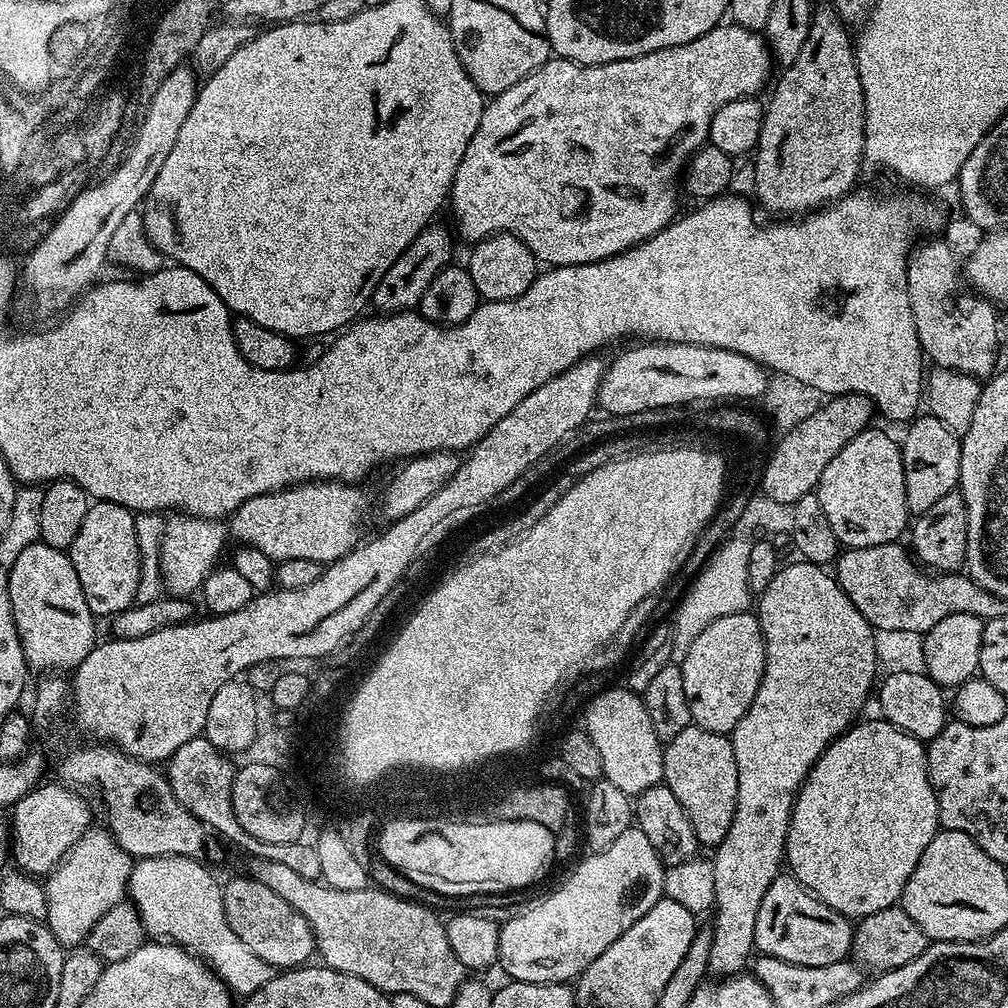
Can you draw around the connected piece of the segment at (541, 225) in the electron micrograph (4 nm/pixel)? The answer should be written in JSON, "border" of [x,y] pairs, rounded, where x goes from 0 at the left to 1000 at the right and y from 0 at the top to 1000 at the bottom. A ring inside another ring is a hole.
{"border":[[[715,22],[696,34],[696,38],[688,38],[688,42],[665,46],[661,50],[649,50],[633,58],[604,63],[570,63],[567,60],[545,58],[535,69],[527,71],[522,77],[506,85],[506,89],[483,100],[478,121],[474,121],[474,129],[470,129],[470,137],[466,137],[466,145],[462,145],[462,153],[458,153],[458,161],[454,161],[454,169],[450,173],[446,206],[448,202],[448,214],[452,217],[451,229],[454,234],[456,229],[457,236],[468,238],[467,240],[475,240],[494,230],[505,230],[532,253],[537,263],[554,266],[600,258],[644,238],[671,217],[673,180],[683,160],[703,142],[702,130],[708,113],[712,113],[712,109],[716,109],[720,101],[728,101],[737,95],[750,95],[753,87],[761,81],[766,67],[768,68],[768,57],[761,39],[753,31],[738,28],[729,22]]]}

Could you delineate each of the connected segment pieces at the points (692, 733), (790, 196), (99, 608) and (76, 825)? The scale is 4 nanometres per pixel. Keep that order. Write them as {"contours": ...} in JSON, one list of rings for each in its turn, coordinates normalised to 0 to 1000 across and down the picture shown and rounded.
{"contours":[[[[686,717],[677,728],[662,735],[658,743],[658,777],[663,779],[677,804],[681,804],[691,838],[714,837],[720,831],[720,823],[724,823],[724,815],[728,815],[732,796],[732,760],[728,756],[725,733],[719,727],[696,724]]],[[[811,3],[806,9],[806,21],[804,22],[804,34],[800,34],[800,43],[796,45],[796,50],[792,50],[792,58],[788,58],[786,63],[777,68],[774,80],[770,83],[770,88],[766,91],[766,96],[760,99],[758,109],[758,120],[756,121],[756,133],[750,142],[748,152],[748,162],[750,164],[750,188],[749,197],[754,197],[754,202],[762,210],[767,210],[770,216],[790,216],[803,208],[809,208],[824,203],[826,200],[840,194],[842,190],[850,186],[849,174],[857,163],[857,114],[859,105],[857,104],[857,90],[855,81],[851,77],[851,65],[849,64],[849,49],[847,47],[847,36],[841,33],[842,25],[833,16],[832,12],[825,7],[824,3]]],[[[104,496],[92,499],[77,526],[77,534],[73,534],[70,544],[66,545],[67,553],[73,558],[73,565],[77,565],[77,577],[81,577],[81,589],[85,589],[85,601],[89,601],[92,611],[96,613],[113,612],[135,598],[139,573],[139,547],[137,530],[133,530],[134,517],[135,512],[127,504]]],[[[41,777],[28,785],[23,792],[14,799],[10,809],[10,849],[14,854],[15,860],[21,865],[28,866],[32,871],[44,871],[55,865],[60,854],[66,849],[67,844],[81,831],[81,827],[92,820],[91,802],[82,794],[80,787],[76,783],[63,777],[56,778]]]]}

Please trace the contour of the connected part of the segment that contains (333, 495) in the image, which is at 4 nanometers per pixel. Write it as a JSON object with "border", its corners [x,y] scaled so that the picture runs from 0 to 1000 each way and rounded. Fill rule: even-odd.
{"border":[[[307,478],[291,480],[275,488],[256,490],[240,502],[236,502],[228,513],[228,532],[239,541],[260,546],[272,558],[288,554],[308,554],[318,562],[330,560],[353,543],[357,532],[357,519],[365,508],[365,492],[349,478]]]}

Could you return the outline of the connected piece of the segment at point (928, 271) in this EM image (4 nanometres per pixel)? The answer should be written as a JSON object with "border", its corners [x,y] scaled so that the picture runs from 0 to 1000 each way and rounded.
{"border":[[[921,238],[914,246],[906,245],[901,260],[901,295],[913,348],[926,357],[926,362],[969,375],[983,374],[989,368],[988,352],[992,349],[989,303],[958,285],[953,259],[948,259],[948,250],[938,239]]]}

